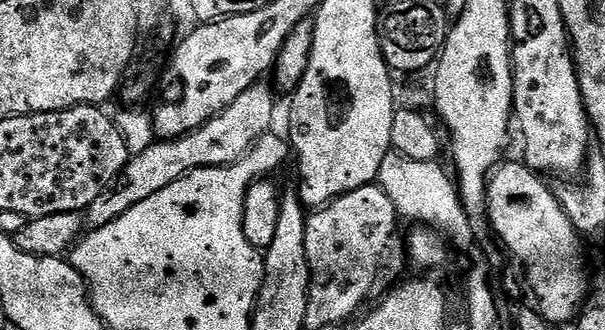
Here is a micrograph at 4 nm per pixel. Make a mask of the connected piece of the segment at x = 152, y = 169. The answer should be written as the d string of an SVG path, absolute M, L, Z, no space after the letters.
M265 82L253 84L243 94L239 94L239 98L235 98L231 106L224 108L203 127L196 128L177 140L157 140L141 153L130 155L129 161L123 166L121 173L109 183L107 190L103 190L103 194L99 194L99 198L95 198L95 202L91 202L91 206L85 209L84 227L92 230L115 222L120 216L127 214L131 206L139 206L139 202L151 198L151 194L159 194L159 190L171 186L171 182L183 178L191 170L235 163L252 148L257 139L274 127L274 89L270 88Z

